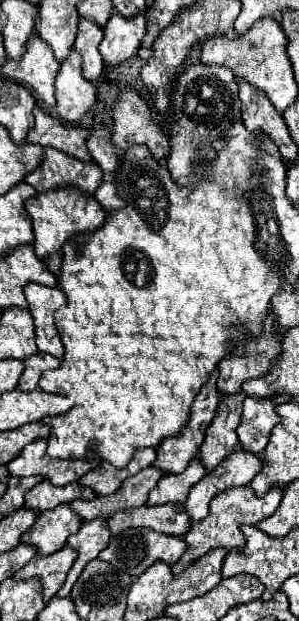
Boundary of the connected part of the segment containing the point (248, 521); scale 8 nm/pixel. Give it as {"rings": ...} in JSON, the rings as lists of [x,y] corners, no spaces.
{"rings":[[[243,485],[243,487],[231,487],[227,491],[221,491],[217,497],[211,499],[209,503],[209,515],[201,521],[195,521],[187,535],[185,535],[185,543],[187,543],[187,551],[181,555],[181,559],[171,565],[173,573],[179,575],[187,565],[191,565],[191,561],[199,559],[203,553],[207,553],[209,549],[213,547],[227,547],[227,549],[239,549],[243,543],[243,533],[239,529],[241,523],[245,525],[257,525],[263,517],[269,517],[271,513],[275,513],[275,509],[279,507],[281,503],[281,497],[283,497],[283,491],[279,487],[271,487],[267,495],[263,497],[257,497],[253,493],[253,489],[249,485]]]}

